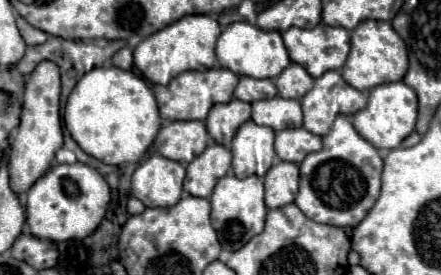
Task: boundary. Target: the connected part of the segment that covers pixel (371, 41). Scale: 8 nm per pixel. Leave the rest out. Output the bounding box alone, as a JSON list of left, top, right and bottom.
[341,19,407,91]

